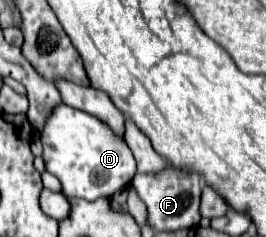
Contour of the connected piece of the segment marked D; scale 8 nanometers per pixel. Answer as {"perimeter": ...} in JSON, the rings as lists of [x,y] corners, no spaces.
{"perimeter":[[[58,104],[46,120],[48,122],[40,130],[44,150],[42,158],[46,170],[60,180],[66,196],[96,200],[98,196],[112,196],[116,190],[132,182],[136,174],[136,160],[126,142],[114,136],[104,122],[66,104]]]}

